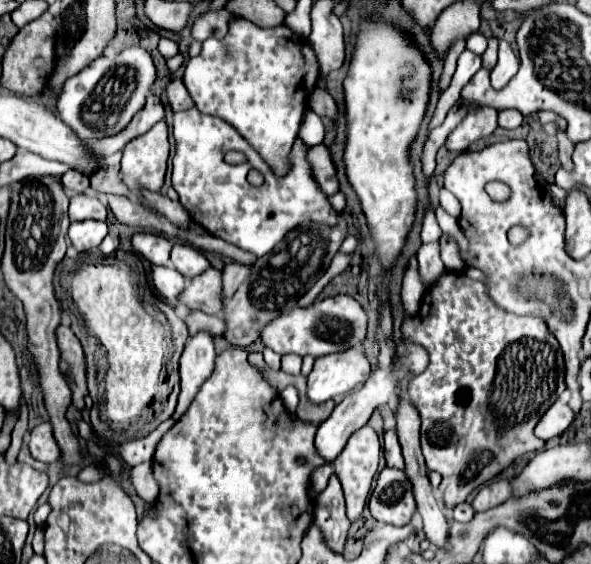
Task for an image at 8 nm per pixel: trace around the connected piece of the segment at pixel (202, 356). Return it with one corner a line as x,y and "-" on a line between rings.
202,330
186,342
186,348
180,358
182,392
178,398
176,412
172,416
174,420
178,420
186,412
186,408
190,406
190,400
198,392
198,386
202,386
204,380
210,378
210,374
214,370
214,360
216,360
214,334

